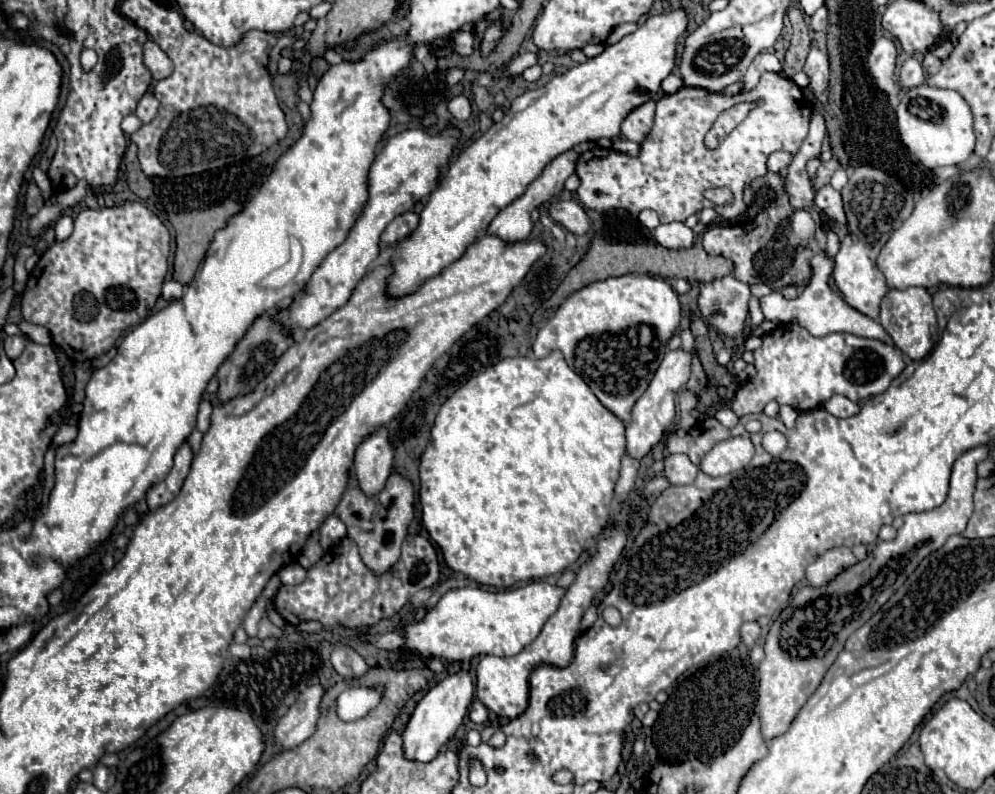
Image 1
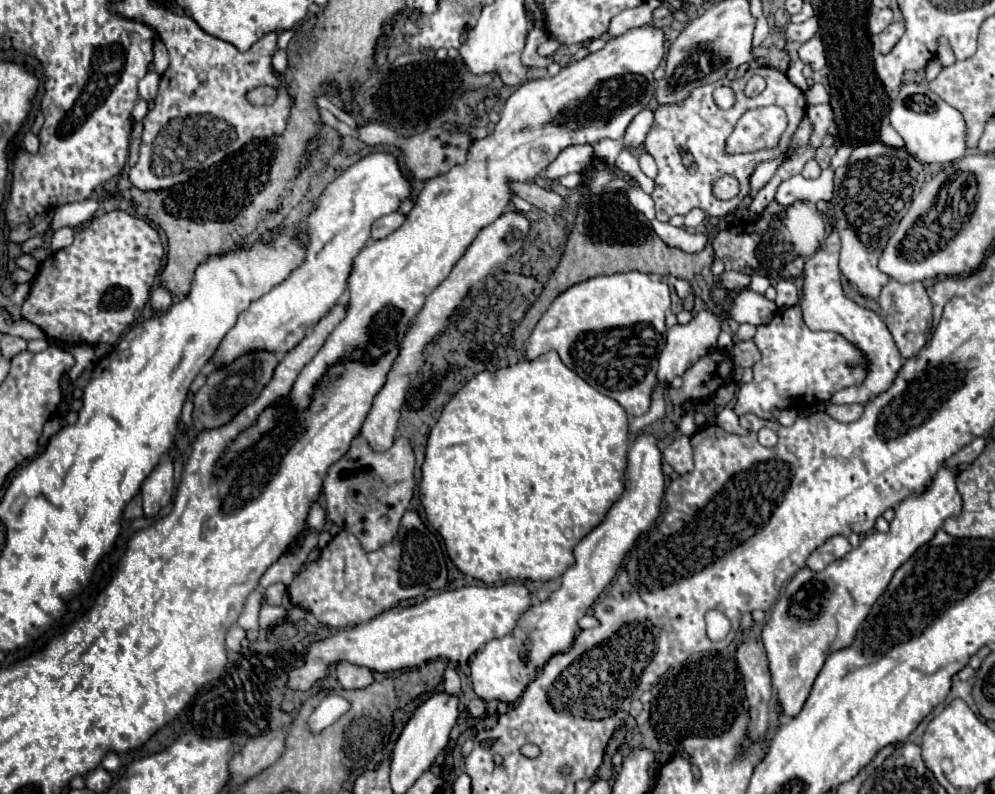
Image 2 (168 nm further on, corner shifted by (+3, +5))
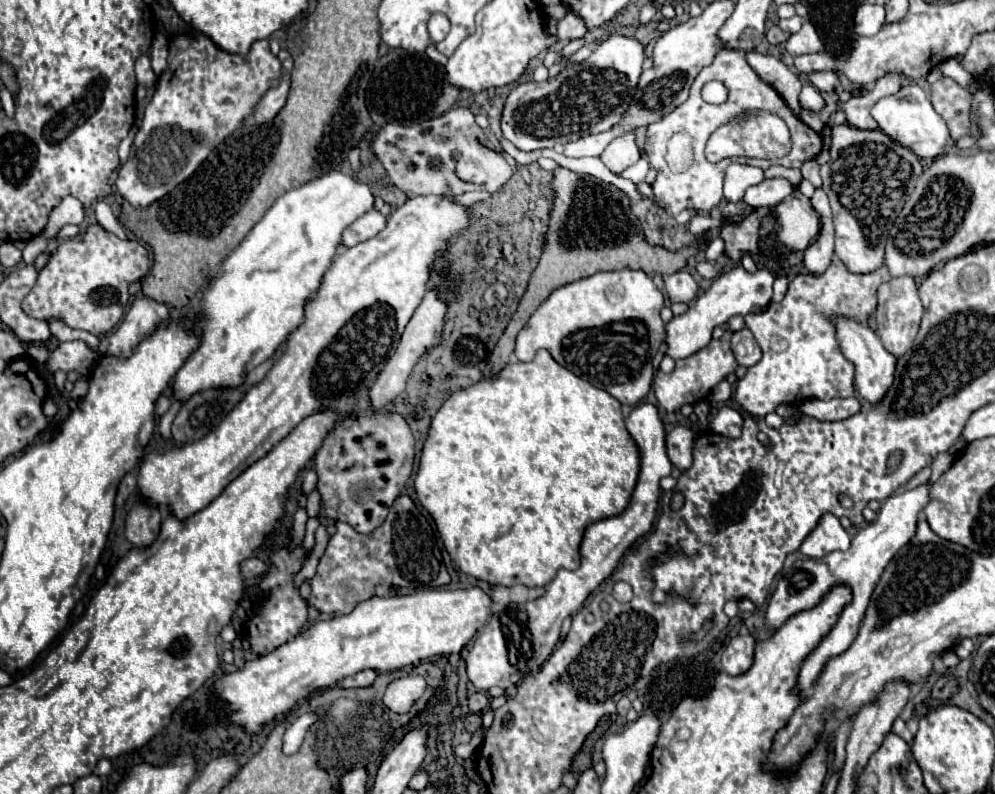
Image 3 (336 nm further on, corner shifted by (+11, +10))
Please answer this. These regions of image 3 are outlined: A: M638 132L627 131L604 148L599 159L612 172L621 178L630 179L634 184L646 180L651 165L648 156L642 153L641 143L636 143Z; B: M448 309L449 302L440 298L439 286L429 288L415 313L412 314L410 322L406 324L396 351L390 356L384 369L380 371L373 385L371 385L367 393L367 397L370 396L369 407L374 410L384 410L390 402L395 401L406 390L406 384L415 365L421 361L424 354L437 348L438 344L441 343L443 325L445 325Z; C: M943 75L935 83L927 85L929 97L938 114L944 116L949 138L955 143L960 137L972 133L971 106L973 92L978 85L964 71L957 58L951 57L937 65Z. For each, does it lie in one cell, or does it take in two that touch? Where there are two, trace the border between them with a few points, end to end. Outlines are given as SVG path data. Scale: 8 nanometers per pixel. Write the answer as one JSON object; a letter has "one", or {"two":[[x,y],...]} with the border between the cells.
{"A":{"two":[[642,153],[635,162],[616,173]]},"B":"one","C":{"two":[[943,76],[950,76],[958,83],[965,85],[972,92]]}}

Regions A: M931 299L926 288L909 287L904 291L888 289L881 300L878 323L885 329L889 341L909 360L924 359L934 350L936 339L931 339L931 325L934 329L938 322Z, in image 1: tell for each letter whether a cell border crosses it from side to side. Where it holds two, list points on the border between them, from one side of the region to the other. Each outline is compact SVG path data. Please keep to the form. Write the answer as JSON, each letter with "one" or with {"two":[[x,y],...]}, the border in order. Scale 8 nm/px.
{"A":"one"}

